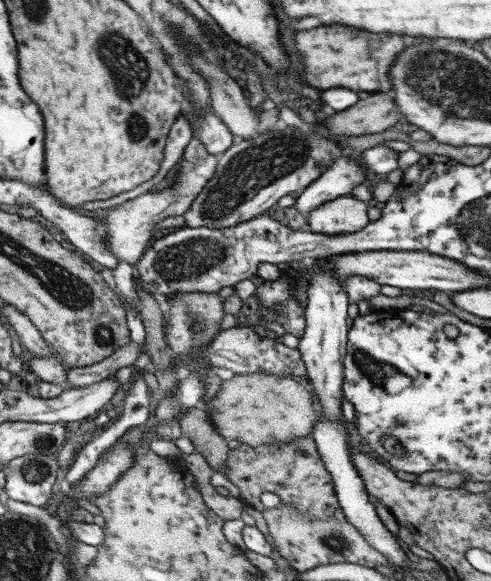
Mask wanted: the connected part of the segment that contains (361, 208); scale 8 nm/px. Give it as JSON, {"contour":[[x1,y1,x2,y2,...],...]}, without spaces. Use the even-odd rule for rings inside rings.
{"contour":[[352,195,316,205,316,209,308,213,308,229,328,236,357,233,368,222,368,205]]}

